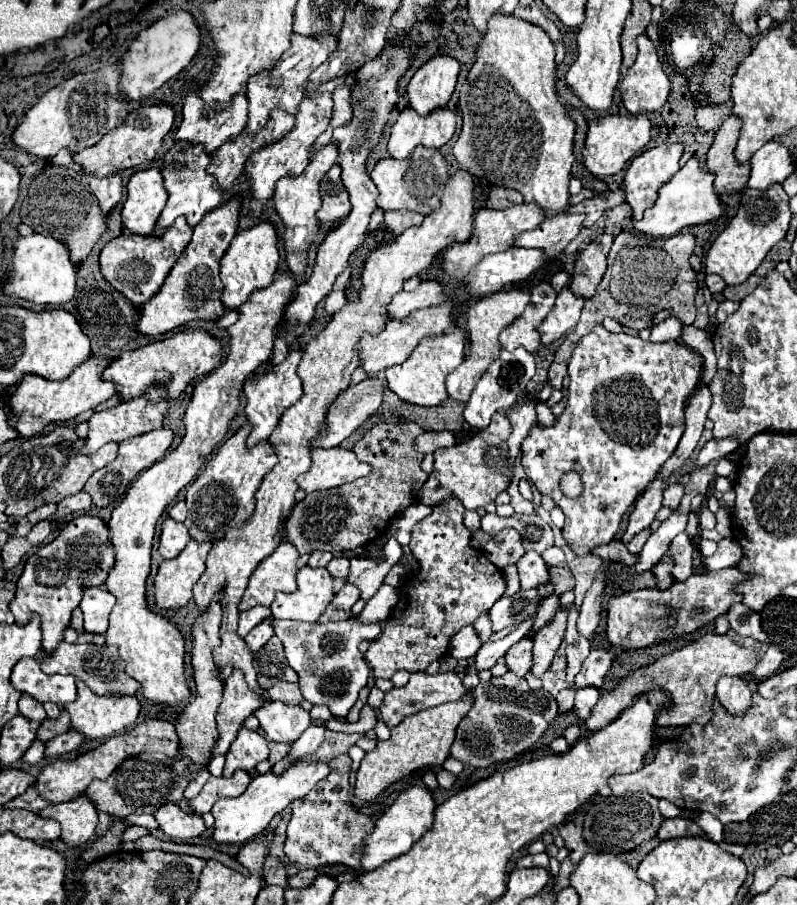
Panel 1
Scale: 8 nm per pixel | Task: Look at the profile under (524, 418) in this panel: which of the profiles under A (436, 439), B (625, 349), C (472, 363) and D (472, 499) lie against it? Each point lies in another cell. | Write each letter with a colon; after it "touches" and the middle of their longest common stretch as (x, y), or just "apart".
A: apart
B: touches (526, 435)
C: apart
D: touches (507, 439)

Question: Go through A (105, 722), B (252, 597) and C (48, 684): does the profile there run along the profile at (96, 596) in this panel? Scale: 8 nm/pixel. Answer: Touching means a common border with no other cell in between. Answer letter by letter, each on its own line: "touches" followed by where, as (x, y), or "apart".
A: apart
B: apart
C: apart

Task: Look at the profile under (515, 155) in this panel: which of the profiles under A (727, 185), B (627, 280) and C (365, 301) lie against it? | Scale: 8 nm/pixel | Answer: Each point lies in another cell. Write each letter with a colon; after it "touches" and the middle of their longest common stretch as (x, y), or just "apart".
A: apart
B: apart
C: touches (467, 171)

